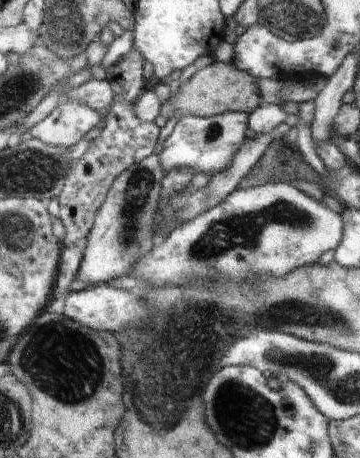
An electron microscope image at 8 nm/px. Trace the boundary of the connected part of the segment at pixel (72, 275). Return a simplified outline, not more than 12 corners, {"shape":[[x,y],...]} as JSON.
{"shape":[[66,245],[57,286],[46,311],[63,314],[70,285],[82,260],[80,248]]}

